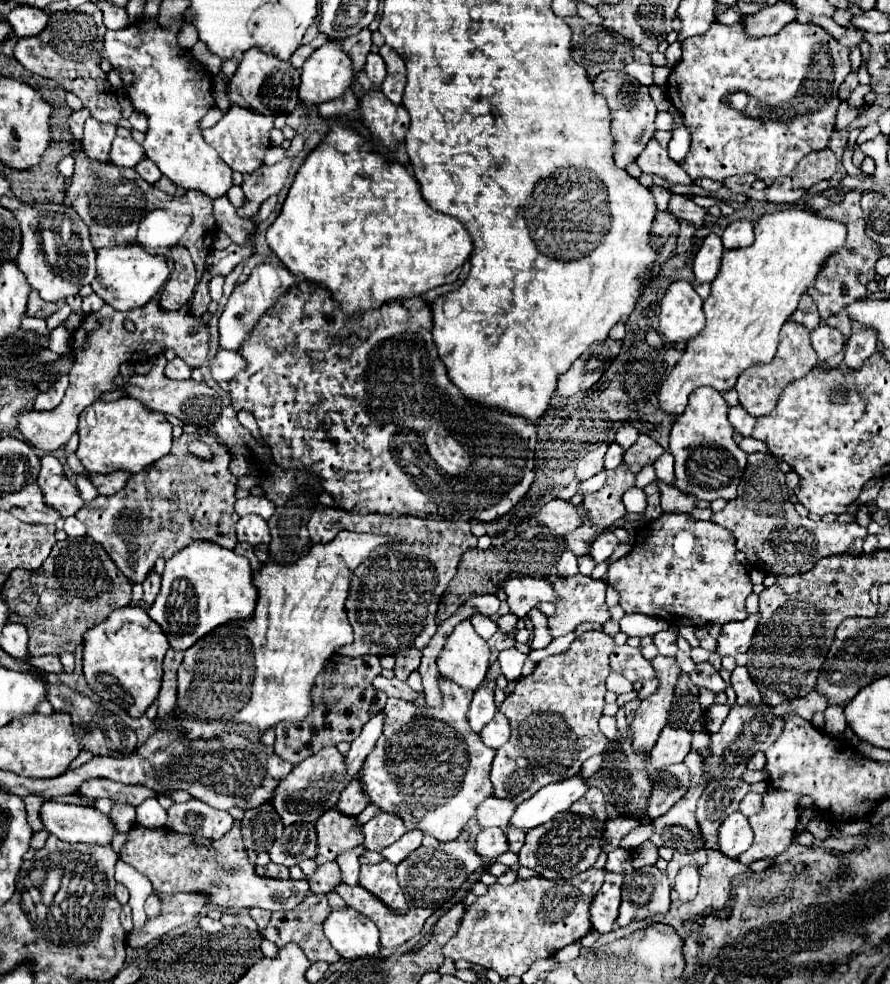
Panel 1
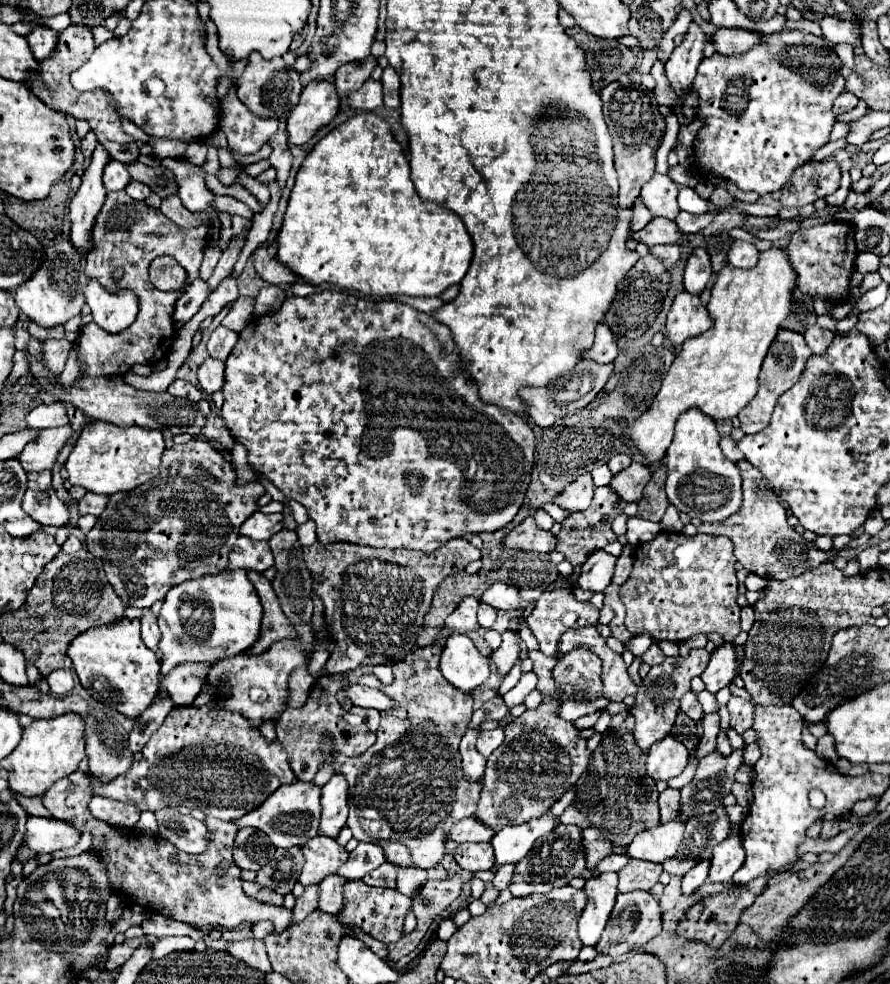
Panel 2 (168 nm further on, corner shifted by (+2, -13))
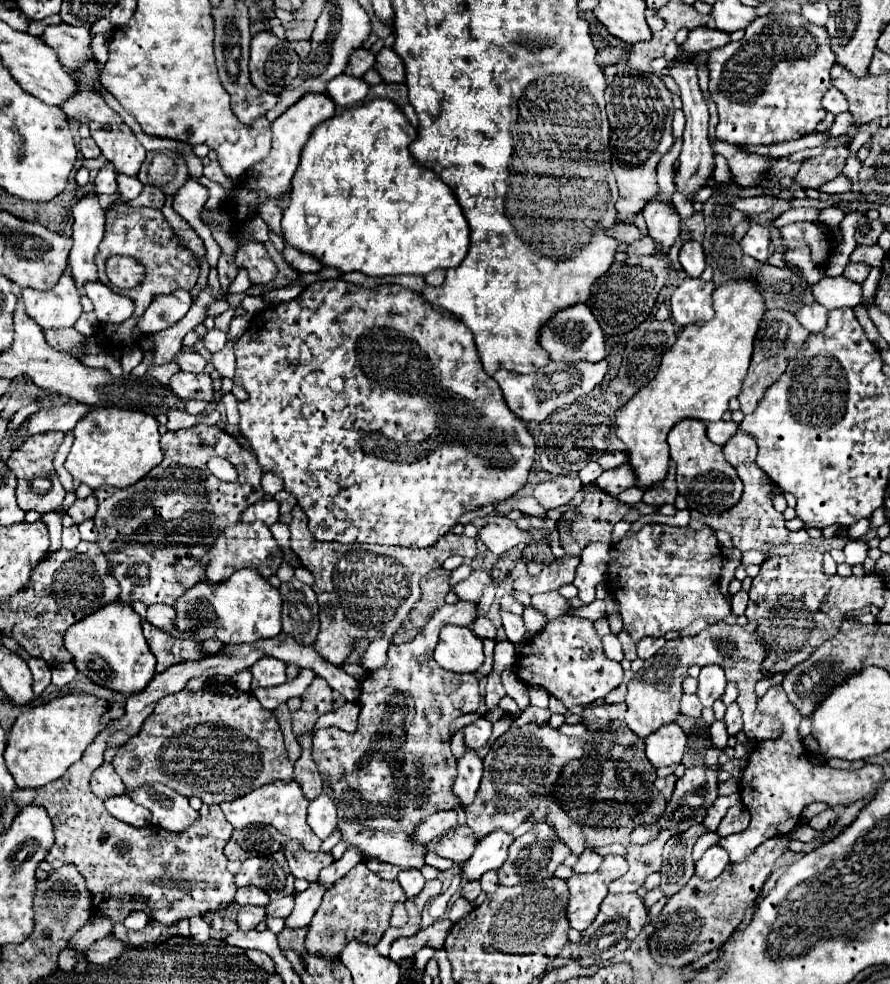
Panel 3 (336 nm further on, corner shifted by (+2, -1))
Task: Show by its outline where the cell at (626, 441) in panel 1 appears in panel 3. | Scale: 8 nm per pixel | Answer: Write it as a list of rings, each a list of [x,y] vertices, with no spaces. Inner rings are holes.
[[[606,451],[600,455],[598,463],[602,469],[612,469],[612,467],[620,467],[622,463],[628,461],[628,455],[624,451]]]

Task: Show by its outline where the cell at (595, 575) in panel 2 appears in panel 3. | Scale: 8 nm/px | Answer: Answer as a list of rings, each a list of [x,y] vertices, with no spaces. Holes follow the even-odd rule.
[[[596,541],[584,547],[580,555],[580,565],[576,569],[576,579],[574,579],[574,585],[580,591],[578,597],[584,601],[584,605],[594,601],[596,585],[608,579],[608,557],[610,557],[608,543]]]

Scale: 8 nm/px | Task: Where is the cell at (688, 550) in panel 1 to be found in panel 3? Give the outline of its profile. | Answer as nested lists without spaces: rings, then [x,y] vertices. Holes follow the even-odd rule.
[[[644,525],[636,535],[628,533],[620,543],[612,545],[612,565],[606,587],[618,601],[618,611],[624,619],[624,631],[632,635],[634,641],[642,637],[662,637],[668,631],[680,631],[688,627],[694,619],[728,619],[732,615],[732,603],[720,591],[720,573],[722,573],[722,555],[712,527],[702,527],[698,531],[690,527],[672,527],[672,525]]]

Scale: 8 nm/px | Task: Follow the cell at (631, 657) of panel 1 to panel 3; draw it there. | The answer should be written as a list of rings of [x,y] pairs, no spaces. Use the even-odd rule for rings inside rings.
[[[564,615],[560,621],[552,621],[552,625],[546,625],[540,633],[536,633],[518,653],[514,669],[526,685],[546,689],[566,707],[590,705],[592,701],[606,697],[624,681],[622,665],[606,657],[602,637],[596,633],[594,623],[576,615]]]

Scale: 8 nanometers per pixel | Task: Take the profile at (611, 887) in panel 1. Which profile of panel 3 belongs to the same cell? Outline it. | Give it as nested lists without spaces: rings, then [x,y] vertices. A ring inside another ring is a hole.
[[[606,855],[598,871],[574,873],[568,879],[568,887],[570,887],[568,921],[572,929],[584,931],[594,921],[600,903],[608,895],[610,881],[622,877],[626,871],[628,871],[628,863],[622,855]]]

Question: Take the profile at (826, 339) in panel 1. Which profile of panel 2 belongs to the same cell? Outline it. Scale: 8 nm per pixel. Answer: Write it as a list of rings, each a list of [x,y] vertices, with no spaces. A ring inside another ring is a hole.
[[[812,325],[812,327],[808,327],[804,331],[804,339],[806,339],[808,347],[812,349],[812,353],[822,355],[830,347],[830,343],[834,339],[834,333],[824,329],[824,327],[820,327],[820,325]]]

